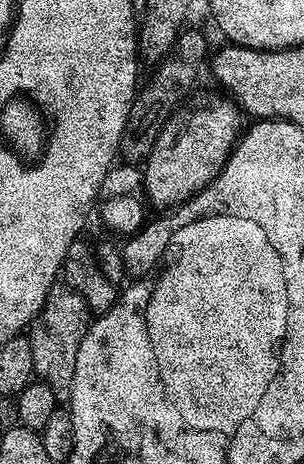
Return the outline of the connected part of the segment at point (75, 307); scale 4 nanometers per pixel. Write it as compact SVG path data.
M58 282L51 288L44 306L28 329L35 377L49 386L60 402L70 399L72 378L76 374L76 354L80 351L80 342L91 323L91 310L81 294L66 283Z

